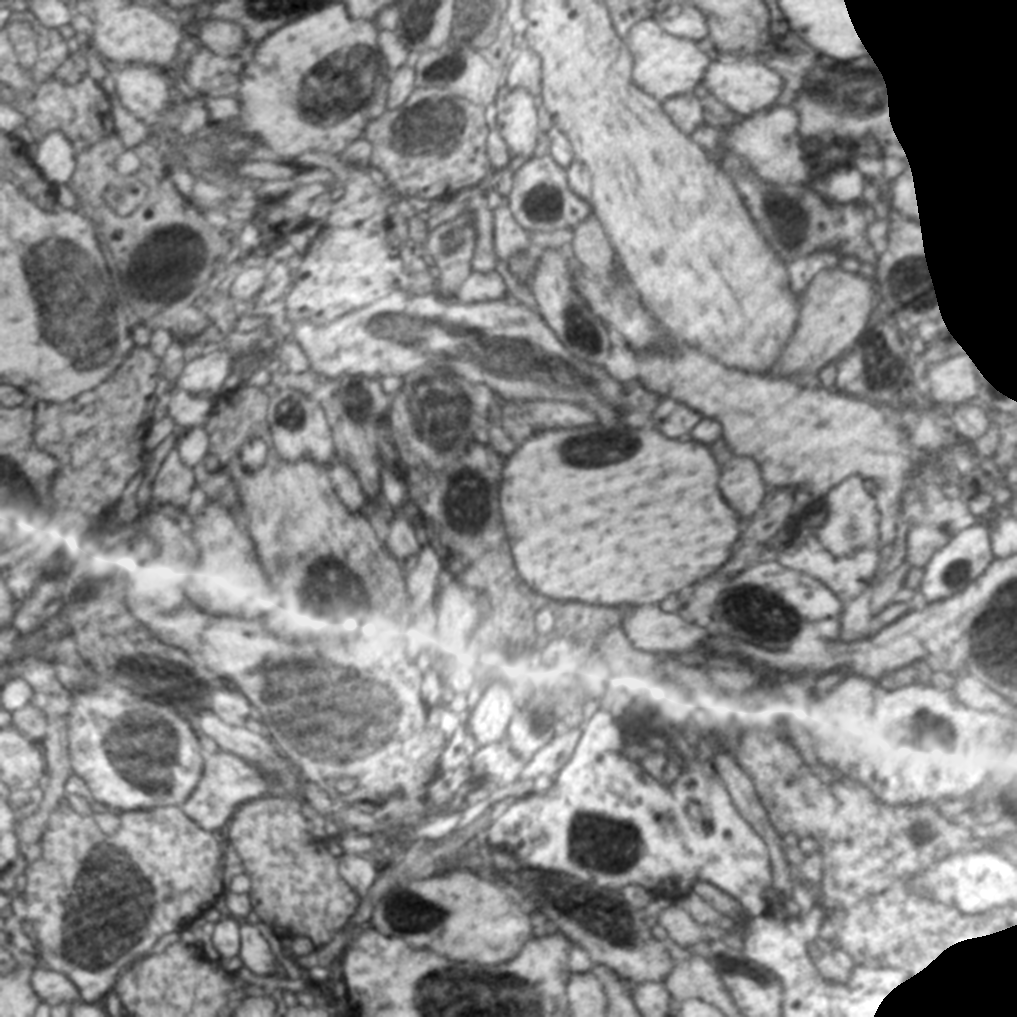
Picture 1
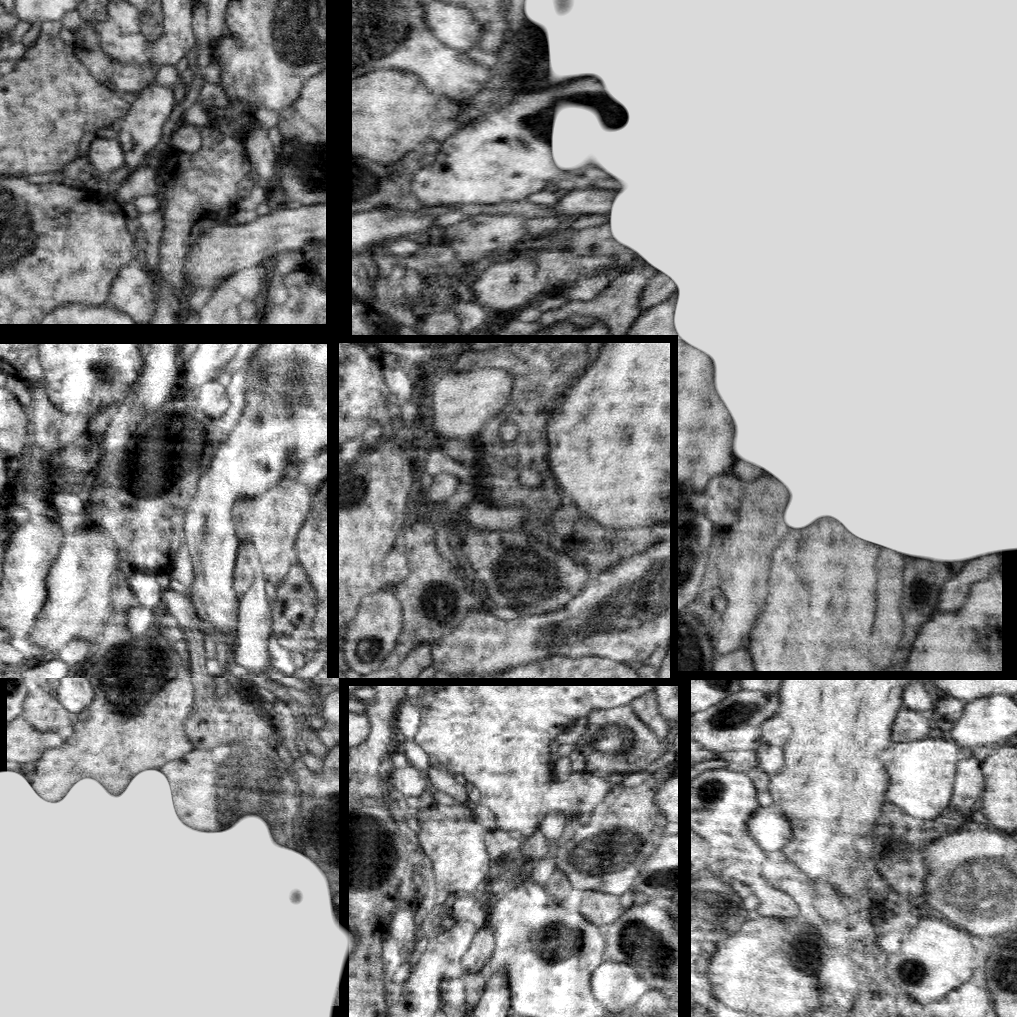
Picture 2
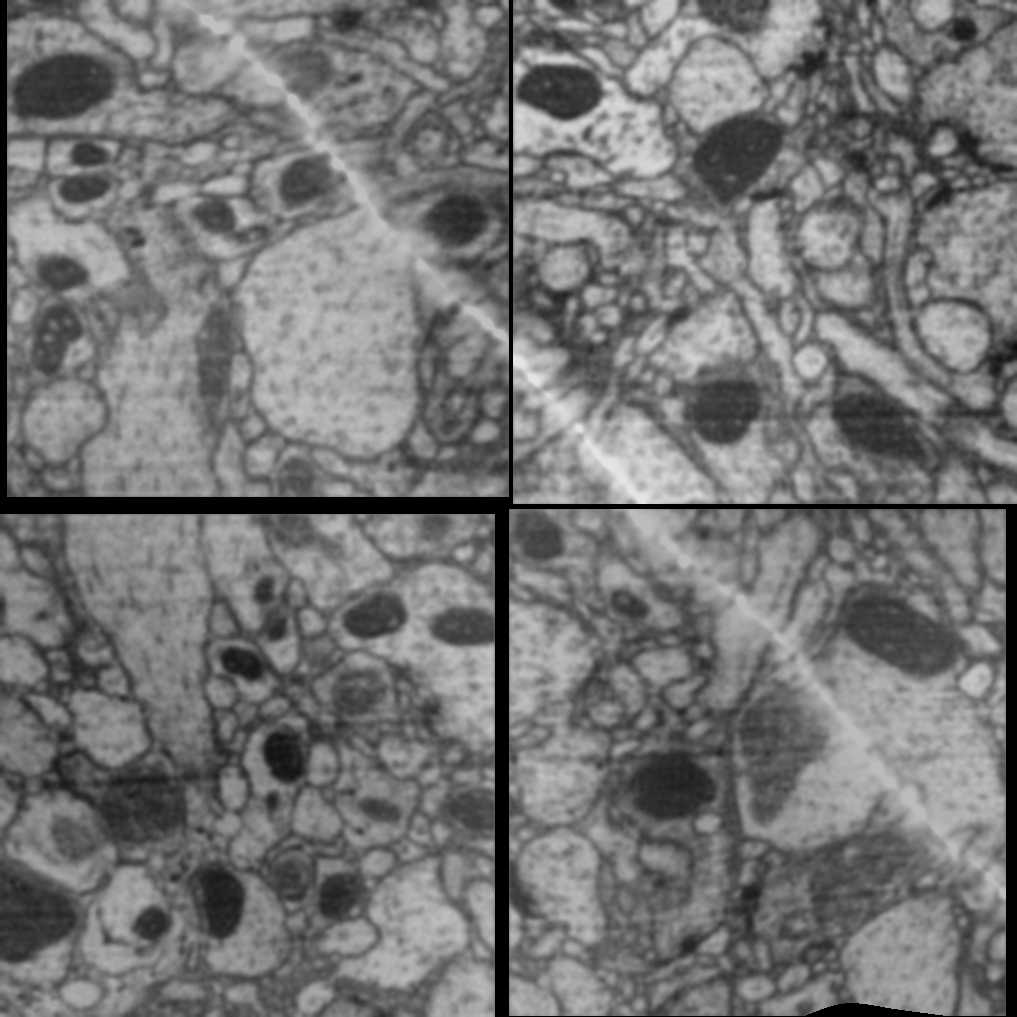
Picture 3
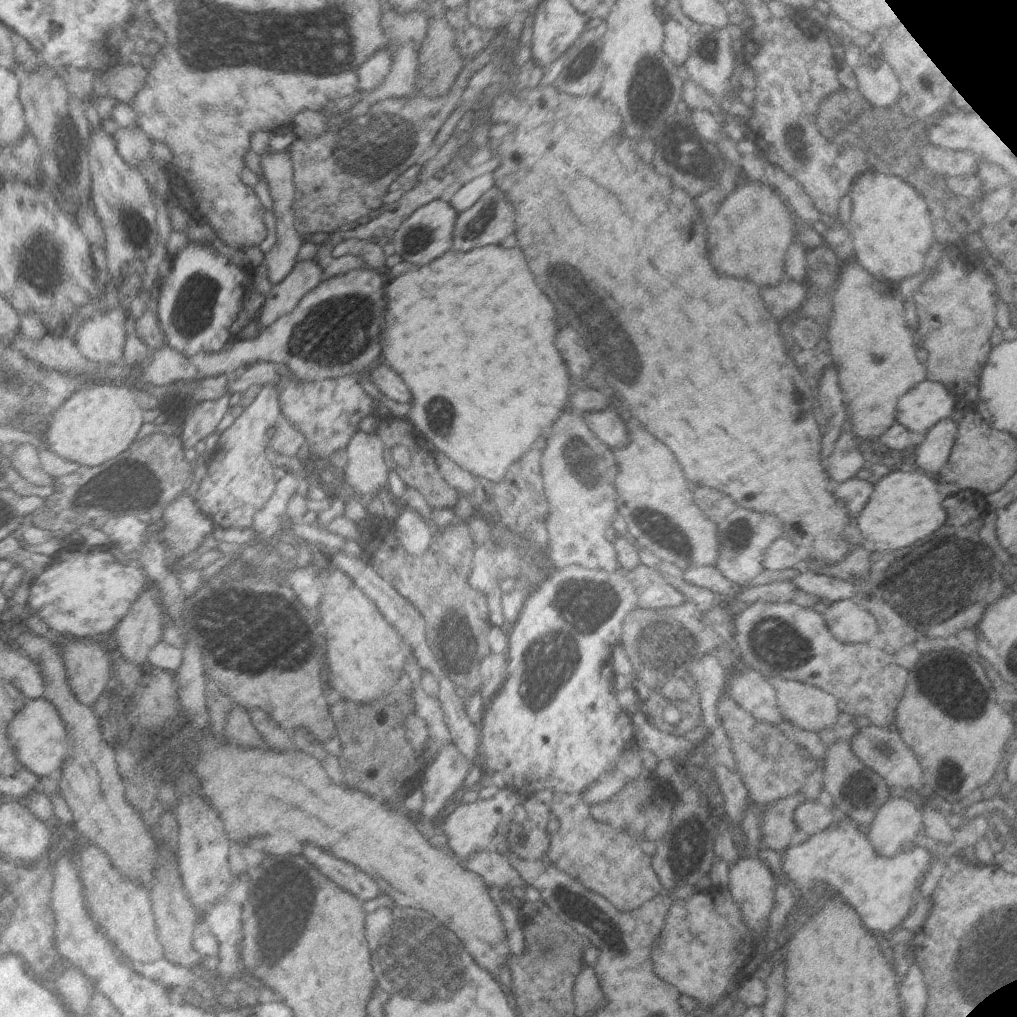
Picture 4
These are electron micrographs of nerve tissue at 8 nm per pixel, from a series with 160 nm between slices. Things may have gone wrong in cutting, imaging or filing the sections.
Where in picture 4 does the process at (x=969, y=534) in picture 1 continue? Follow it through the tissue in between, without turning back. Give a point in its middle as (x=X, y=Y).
(x=556, y=29)

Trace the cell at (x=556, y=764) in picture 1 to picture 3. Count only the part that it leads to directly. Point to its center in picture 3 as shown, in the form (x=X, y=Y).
(x=494, y=156)

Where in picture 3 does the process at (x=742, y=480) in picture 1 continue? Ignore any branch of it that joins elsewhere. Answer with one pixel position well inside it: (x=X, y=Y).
(x=239, y=377)

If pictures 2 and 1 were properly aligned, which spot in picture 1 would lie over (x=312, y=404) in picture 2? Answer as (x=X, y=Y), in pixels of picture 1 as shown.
(x=343, y=699)

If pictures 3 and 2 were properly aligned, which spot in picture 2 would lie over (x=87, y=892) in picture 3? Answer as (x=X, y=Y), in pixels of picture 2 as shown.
(x=982, y=935)

